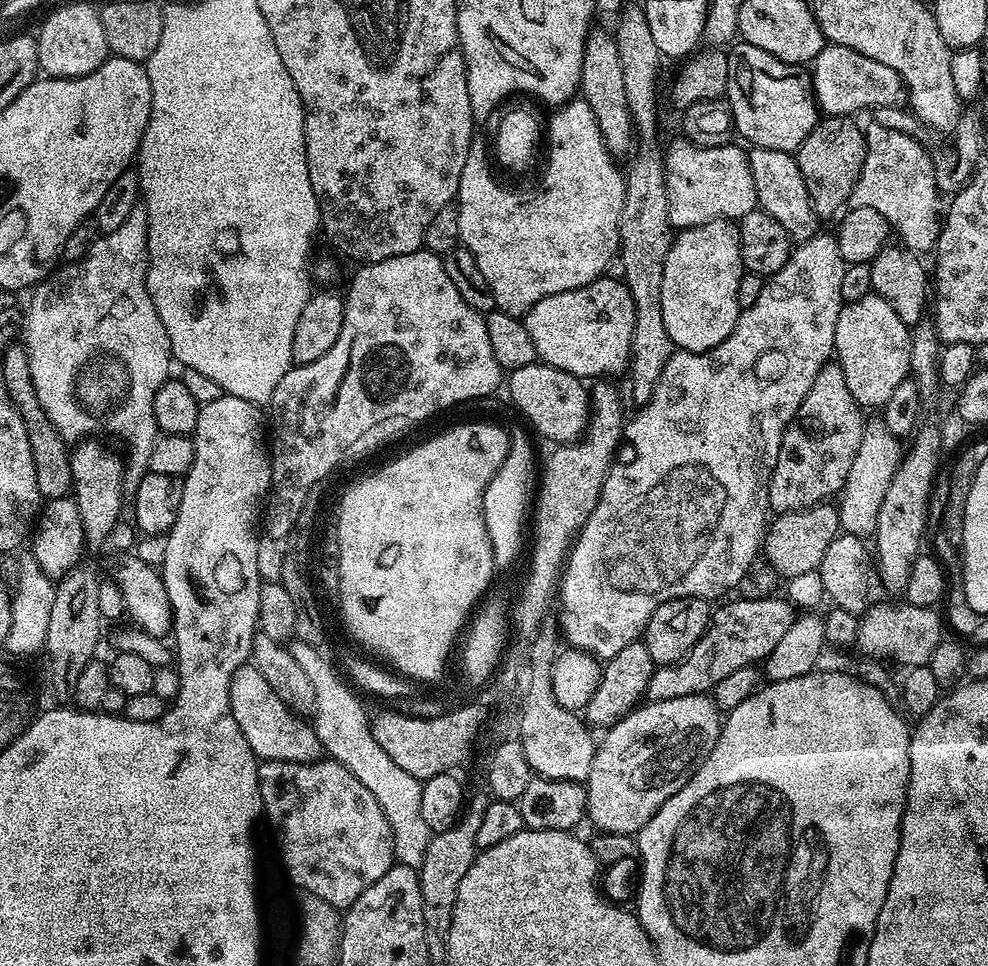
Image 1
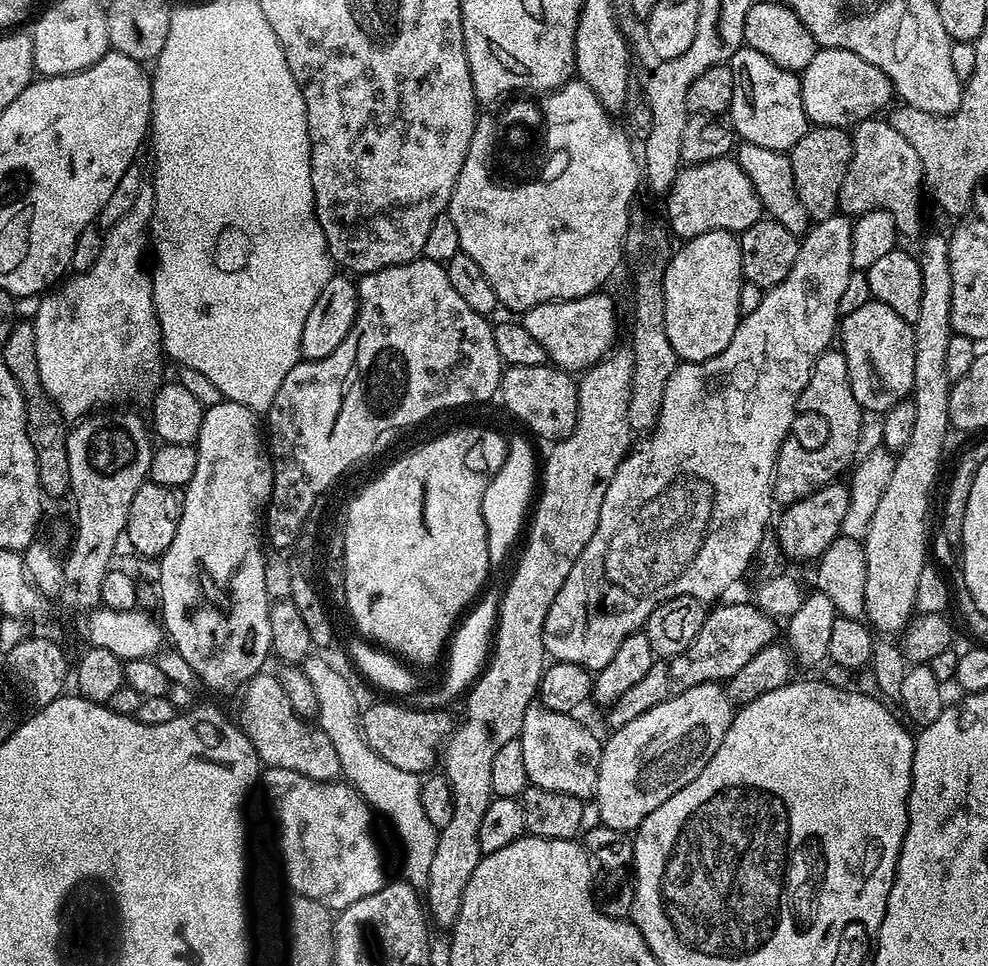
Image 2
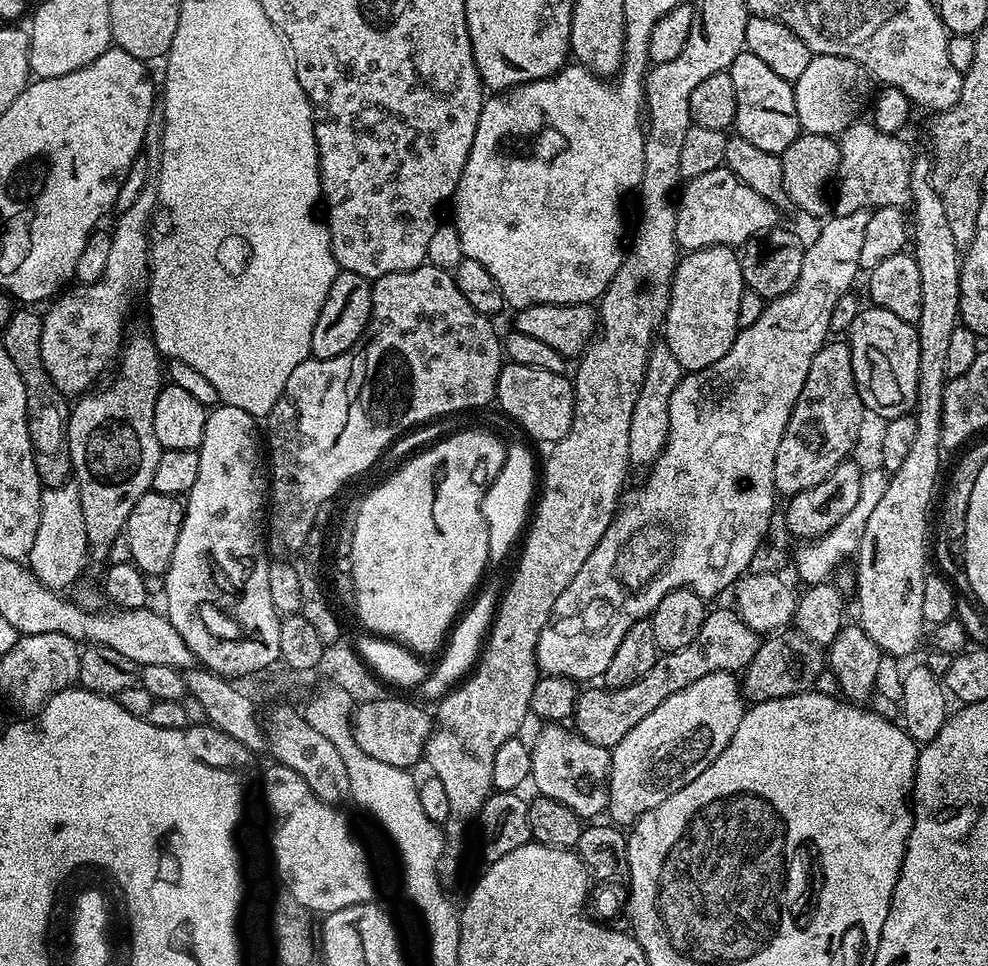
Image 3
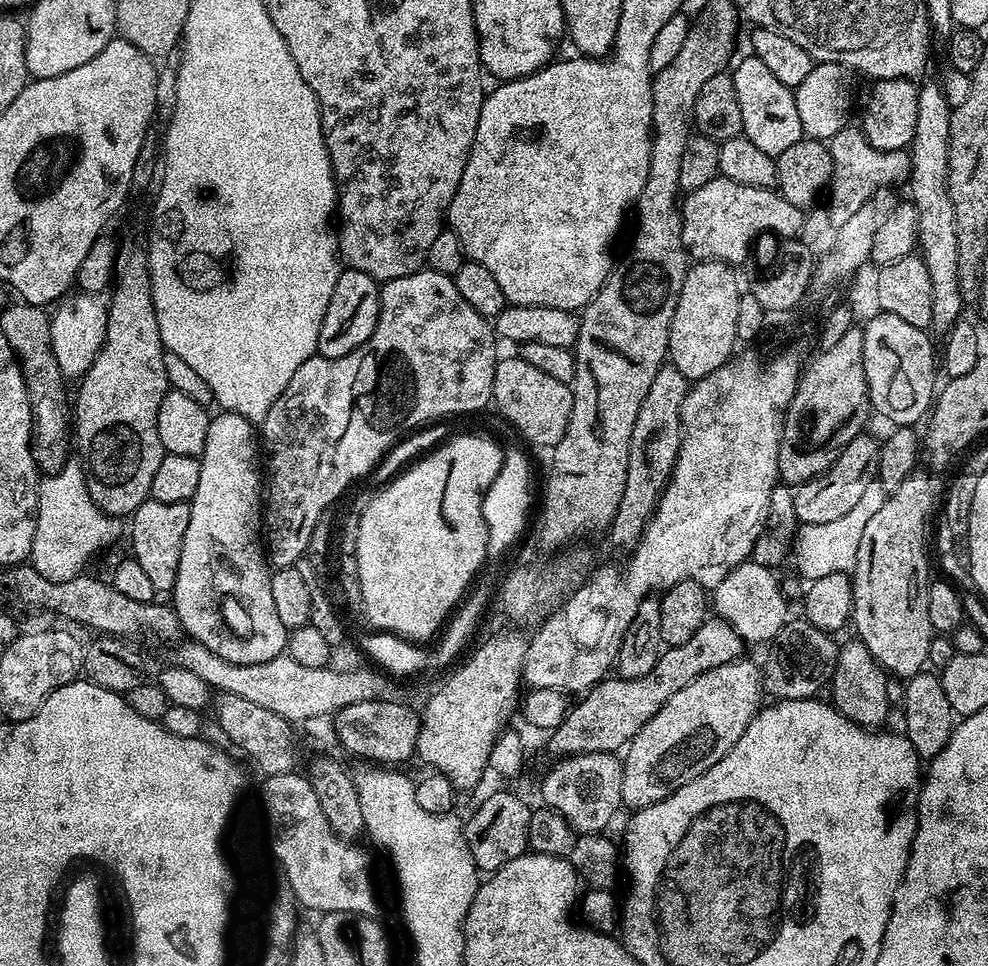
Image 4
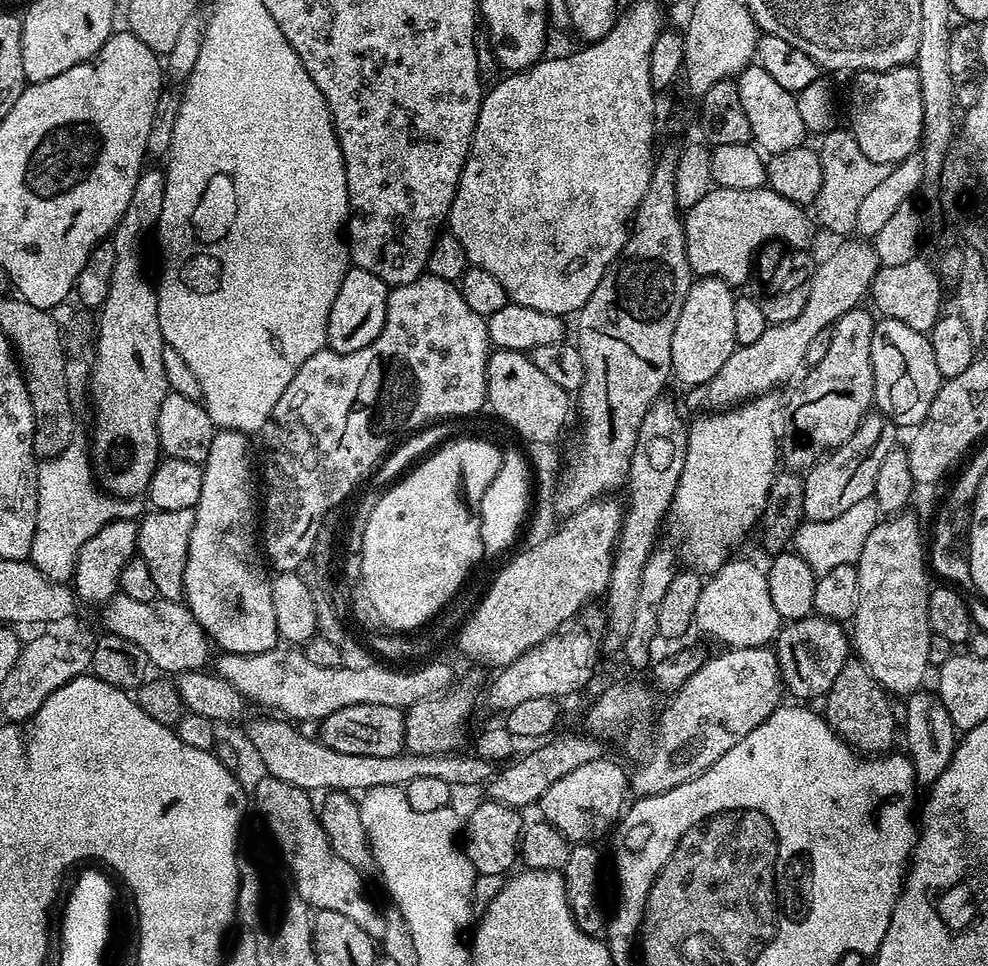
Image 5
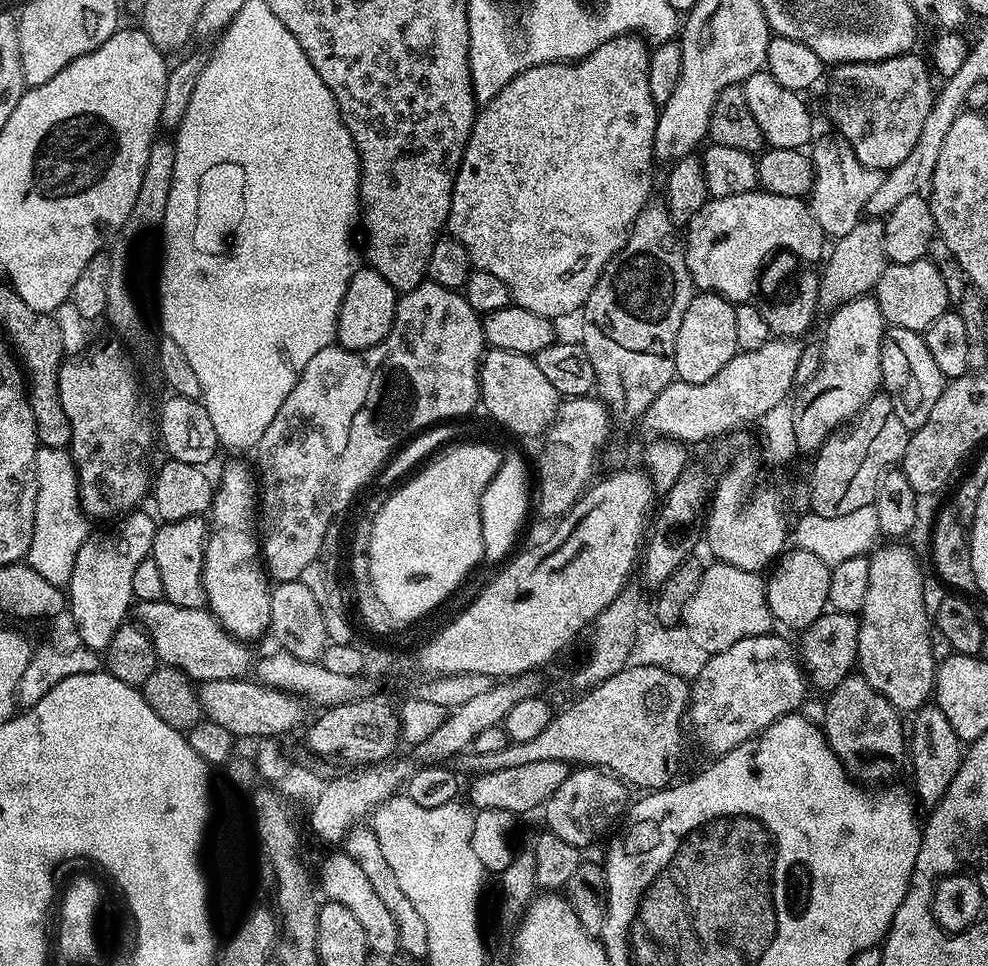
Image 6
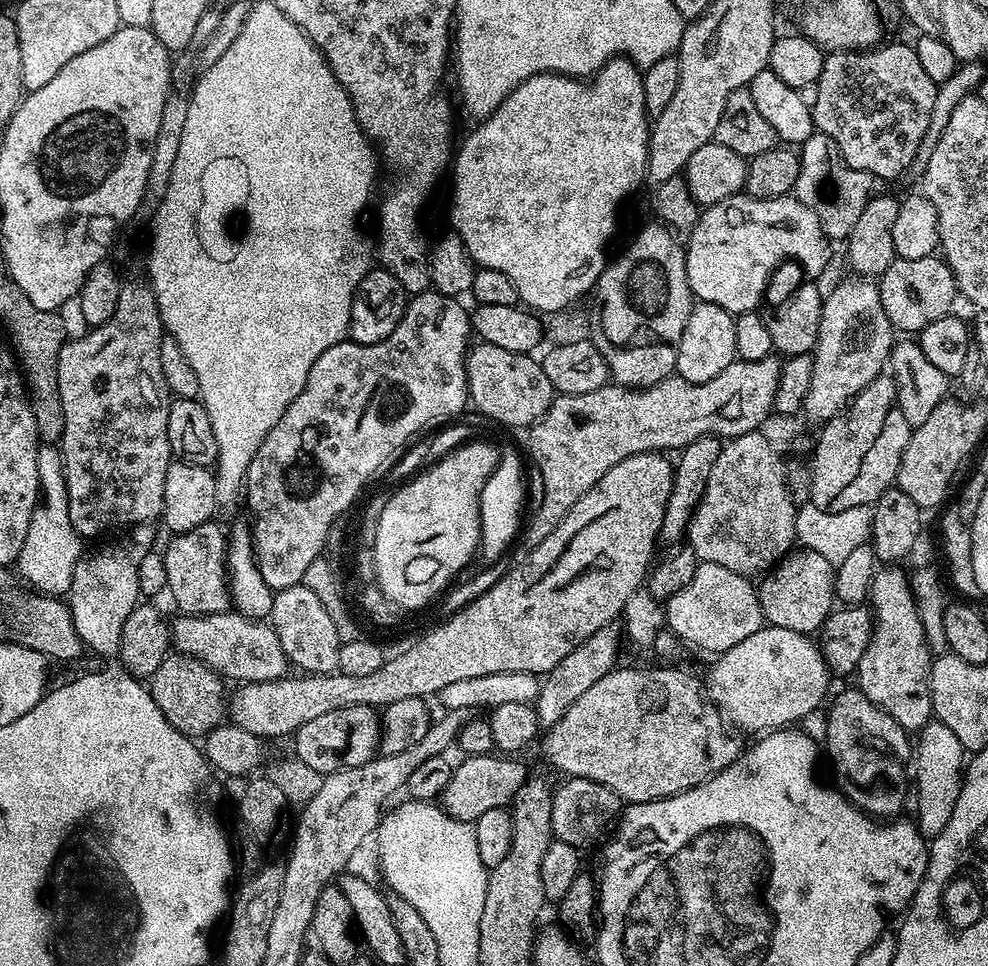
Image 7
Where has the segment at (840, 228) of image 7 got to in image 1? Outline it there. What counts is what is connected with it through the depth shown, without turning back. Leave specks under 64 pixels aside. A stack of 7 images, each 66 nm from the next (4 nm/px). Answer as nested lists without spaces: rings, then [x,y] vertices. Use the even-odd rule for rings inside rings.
[[[873,122],[867,125],[864,141],[868,149],[862,170],[852,187],[851,207],[878,210],[903,247],[917,254],[931,253],[940,237],[942,204],[940,208],[936,172],[932,169],[927,150],[920,145],[917,137],[888,130]]]

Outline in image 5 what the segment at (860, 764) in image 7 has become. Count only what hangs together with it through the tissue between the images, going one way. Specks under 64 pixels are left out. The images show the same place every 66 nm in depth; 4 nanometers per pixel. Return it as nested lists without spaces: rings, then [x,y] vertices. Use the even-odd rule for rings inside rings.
[[[849,660],[846,666],[842,668],[841,673],[837,675],[834,685],[824,698],[823,704],[825,704],[824,708],[822,707],[822,715],[832,729],[835,730],[836,735],[847,742],[851,748],[856,749],[857,752],[861,754],[884,754],[891,749],[888,747],[895,742],[896,738],[898,740],[898,712],[896,716],[891,702],[893,703],[889,693],[870,674],[867,667],[859,660]]]

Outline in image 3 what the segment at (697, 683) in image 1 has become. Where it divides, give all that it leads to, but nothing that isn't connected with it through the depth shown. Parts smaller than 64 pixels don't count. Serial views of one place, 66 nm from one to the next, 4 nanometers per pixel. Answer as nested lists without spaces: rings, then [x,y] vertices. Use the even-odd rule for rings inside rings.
[[[731,607],[720,608],[717,612],[709,611],[698,634],[694,634],[694,642],[690,642],[690,646],[657,655],[654,666],[650,666],[650,670],[646,670],[646,674],[630,686],[597,686],[589,692],[581,691],[576,697],[574,731],[586,742],[610,750],[615,744],[622,742],[622,738],[626,738],[626,734],[630,734],[630,730],[634,730],[634,726],[638,726],[638,722],[642,722],[642,718],[650,714],[650,710],[662,706],[662,702],[670,698],[670,694],[686,690],[690,682],[698,682],[698,678],[706,678],[706,674],[715,672],[743,673],[754,654],[758,654],[761,643],[761,633],[746,626],[746,622],[742,622]]]

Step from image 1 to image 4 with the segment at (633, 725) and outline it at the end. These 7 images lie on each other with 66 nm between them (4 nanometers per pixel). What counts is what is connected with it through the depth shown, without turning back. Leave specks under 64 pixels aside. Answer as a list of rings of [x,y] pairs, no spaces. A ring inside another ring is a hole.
[[[748,659],[706,670],[706,674],[682,686],[638,730],[622,756],[621,798],[629,809],[662,802],[682,786],[694,782],[694,778],[710,770],[742,738],[746,726],[750,726],[762,707],[762,668]]]

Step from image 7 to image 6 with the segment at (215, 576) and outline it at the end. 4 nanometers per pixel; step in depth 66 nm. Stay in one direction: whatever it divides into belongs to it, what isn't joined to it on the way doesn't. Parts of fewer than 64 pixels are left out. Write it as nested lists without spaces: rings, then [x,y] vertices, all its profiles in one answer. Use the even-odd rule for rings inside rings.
[[[191,516],[181,520],[169,520],[161,523],[154,534],[150,558],[158,566],[162,577],[162,590],[164,599],[169,600],[174,606],[187,608],[205,607],[204,595],[204,544],[208,541],[208,524],[204,516]]]

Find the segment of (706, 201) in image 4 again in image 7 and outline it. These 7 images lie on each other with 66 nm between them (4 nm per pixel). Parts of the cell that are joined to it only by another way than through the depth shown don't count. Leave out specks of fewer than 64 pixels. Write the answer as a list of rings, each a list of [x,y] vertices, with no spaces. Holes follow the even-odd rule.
[[[741,194],[738,196],[731,196],[726,198],[722,202],[717,204],[707,205],[701,211],[698,222],[693,226],[692,231],[687,233],[686,236],[686,251],[684,253],[684,261],[686,262],[686,278],[688,279],[688,285],[692,291],[693,297],[701,304],[713,304],[714,306],[722,306],[722,310],[731,312],[733,314],[739,314],[742,312],[754,312],[761,306],[760,299],[764,296],[764,291],[768,288],[768,279],[772,276],[772,271],[779,266],[783,260],[796,259],[806,271],[809,272],[809,277],[820,278],[824,271],[828,268],[828,247],[830,247],[830,241],[828,236],[822,230],[822,226],[818,222],[818,218],[814,214],[814,210],[810,210],[804,203],[796,199],[795,195],[789,194],[787,196],[779,196],[778,198],[770,198],[769,200],[759,200],[753,196],[747,194]]]

